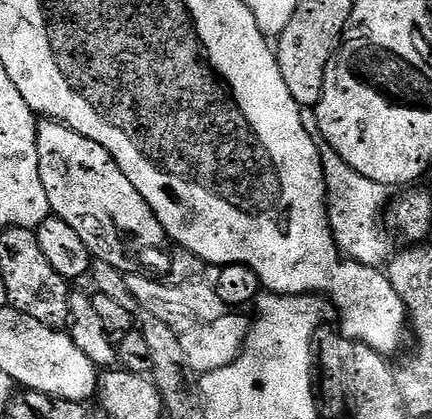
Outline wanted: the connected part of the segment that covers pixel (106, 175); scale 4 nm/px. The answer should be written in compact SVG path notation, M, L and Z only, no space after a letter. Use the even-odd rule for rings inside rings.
M57 121L39 122L36 149L40 157L40 181L44 181L51 212L80 233L80 241L88 245L95 260L117 266L118 246L124 255L130 247L167 246L166 231L156 213L152 213L148 201L136 193L136 185L114 164L108 149Z

